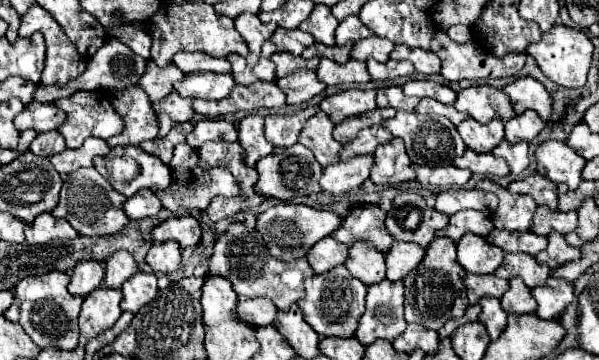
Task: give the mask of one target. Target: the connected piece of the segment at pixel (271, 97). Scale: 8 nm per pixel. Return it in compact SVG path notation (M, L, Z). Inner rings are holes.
M270 81L270 83L252 83L250 87L246 85L236 85L234 91L230 91L230 95L218 103L214 101L204 101L204 99L192 99L192 107L194 107L194 113L198 115L204 115L204 117L218 117L218 115L226 115L226 113L232 113L232 111L256 111L256 109L278 109L278 107L284 107L286 105L286 95L282 95L282 89Z

